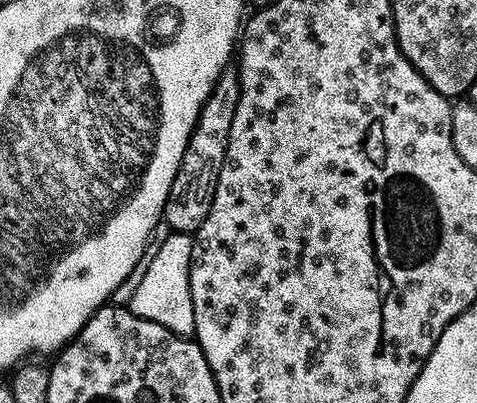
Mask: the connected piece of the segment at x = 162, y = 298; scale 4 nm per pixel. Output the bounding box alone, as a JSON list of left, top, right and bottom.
[127,233,195,336]

